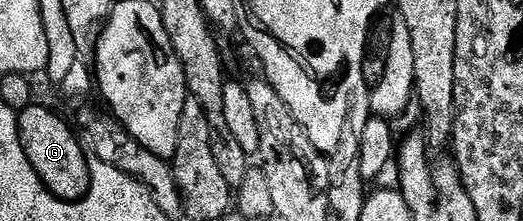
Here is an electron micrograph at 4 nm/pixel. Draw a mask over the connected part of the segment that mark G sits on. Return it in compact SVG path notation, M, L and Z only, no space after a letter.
M34 102L29 108L18 113L16 121L22 150L26 150L30 166L34 166L38 178L48 187L50 194L54 194L60 200L85 199L92 185L90 156L73 125L71 128L58 113L43 108L40 102Z

